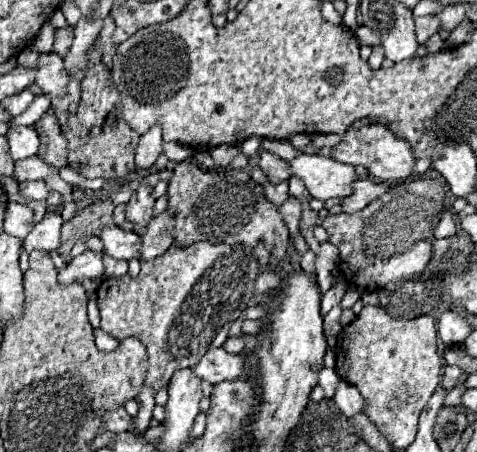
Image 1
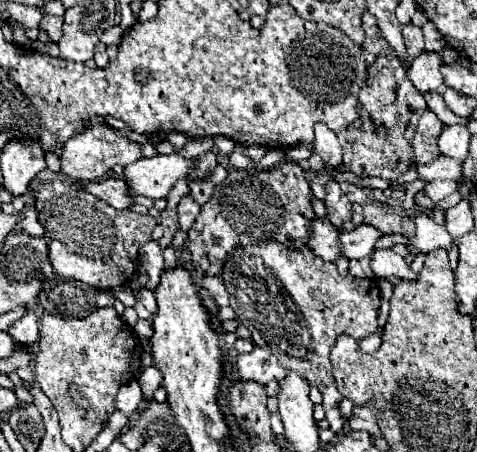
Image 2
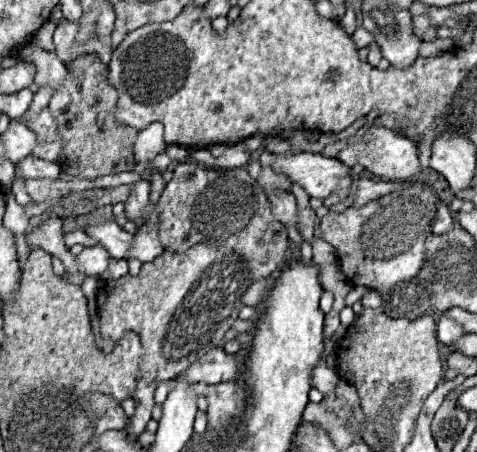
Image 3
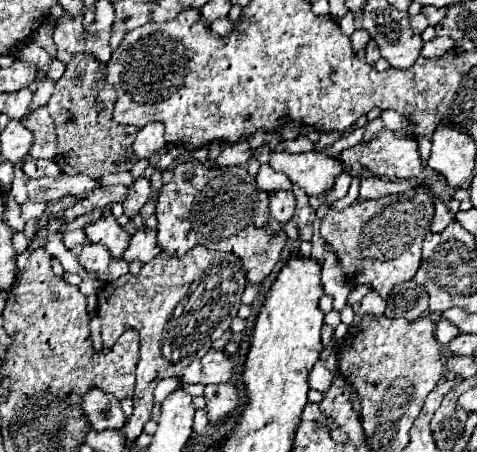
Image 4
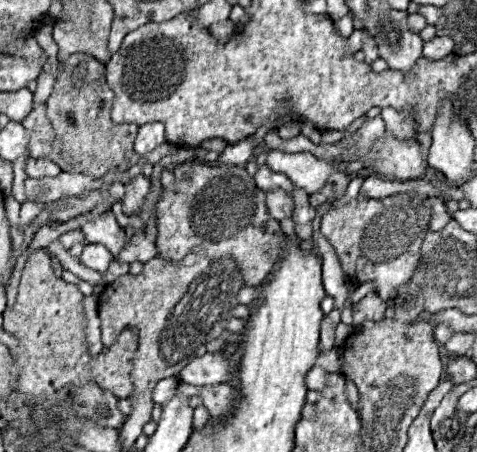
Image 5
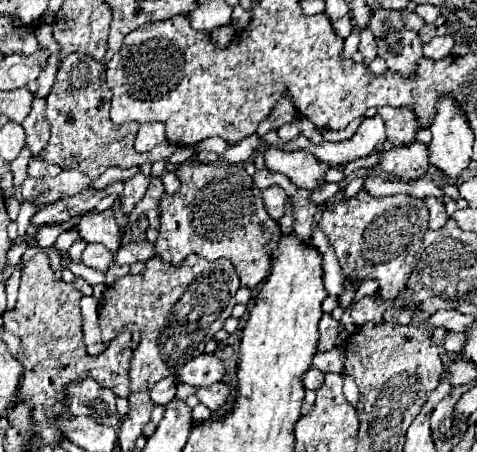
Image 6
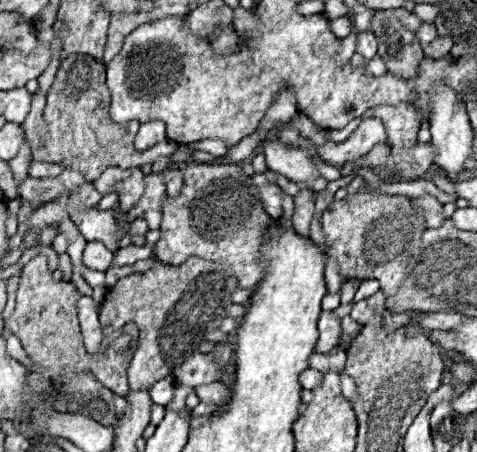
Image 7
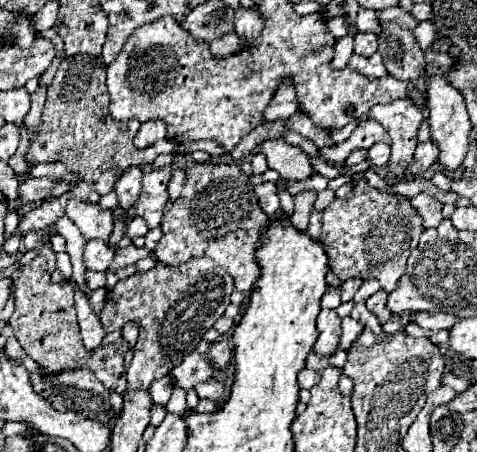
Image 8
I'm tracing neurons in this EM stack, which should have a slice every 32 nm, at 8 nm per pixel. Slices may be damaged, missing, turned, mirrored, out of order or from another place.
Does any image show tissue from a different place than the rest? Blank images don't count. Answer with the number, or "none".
none

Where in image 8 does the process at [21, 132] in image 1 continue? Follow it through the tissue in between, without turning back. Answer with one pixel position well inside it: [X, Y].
[5, 144]

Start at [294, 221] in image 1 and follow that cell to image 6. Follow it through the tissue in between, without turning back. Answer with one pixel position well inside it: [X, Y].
[275, 198]

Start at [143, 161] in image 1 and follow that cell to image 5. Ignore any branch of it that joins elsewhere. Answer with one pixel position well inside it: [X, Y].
[152, 135]

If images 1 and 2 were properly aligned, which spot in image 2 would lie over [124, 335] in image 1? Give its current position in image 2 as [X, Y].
[352, 335]

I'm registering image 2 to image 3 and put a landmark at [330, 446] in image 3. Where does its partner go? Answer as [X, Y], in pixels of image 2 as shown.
[146, 446]

